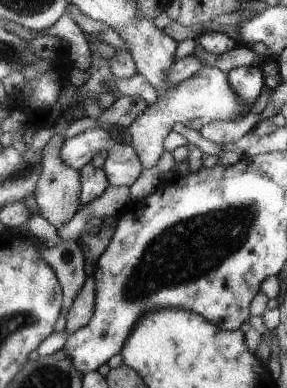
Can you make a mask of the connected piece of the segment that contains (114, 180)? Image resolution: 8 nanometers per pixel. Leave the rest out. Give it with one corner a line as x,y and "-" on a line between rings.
112,142
107,149
102,170
112,186
123,187
127,191
138,180
138,176
142,172
142,164
132,145

